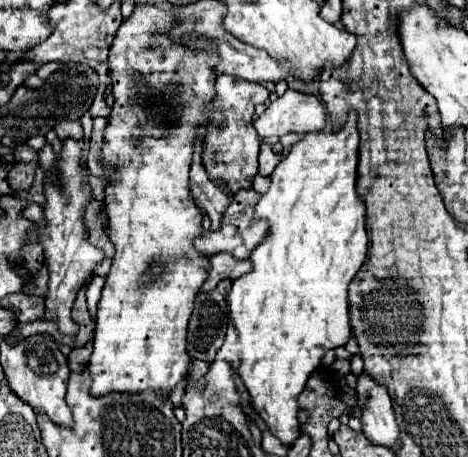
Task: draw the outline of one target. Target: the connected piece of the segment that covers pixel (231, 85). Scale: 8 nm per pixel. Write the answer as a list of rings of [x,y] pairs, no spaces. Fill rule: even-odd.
[[[219,75],[215,87],[217,87],[215,109],[223,111],[225,127],[221,129],[209,127],[209,133],[205,135],[205,145],[211,147],[203,151],[203,165],[209,177],[213,177],[213,181],[217,181],[217,185],[221,185],[221,189],[225,189],[227,195],[235,195],[239,189],[251,189],[253,179],[259,173],[257,155],[261,143],[253,127],[253,115],[255,115],[255,107],[269,99],[269,91],[259,83],[249,83],[245,79],[237,79],[229,75]]]

